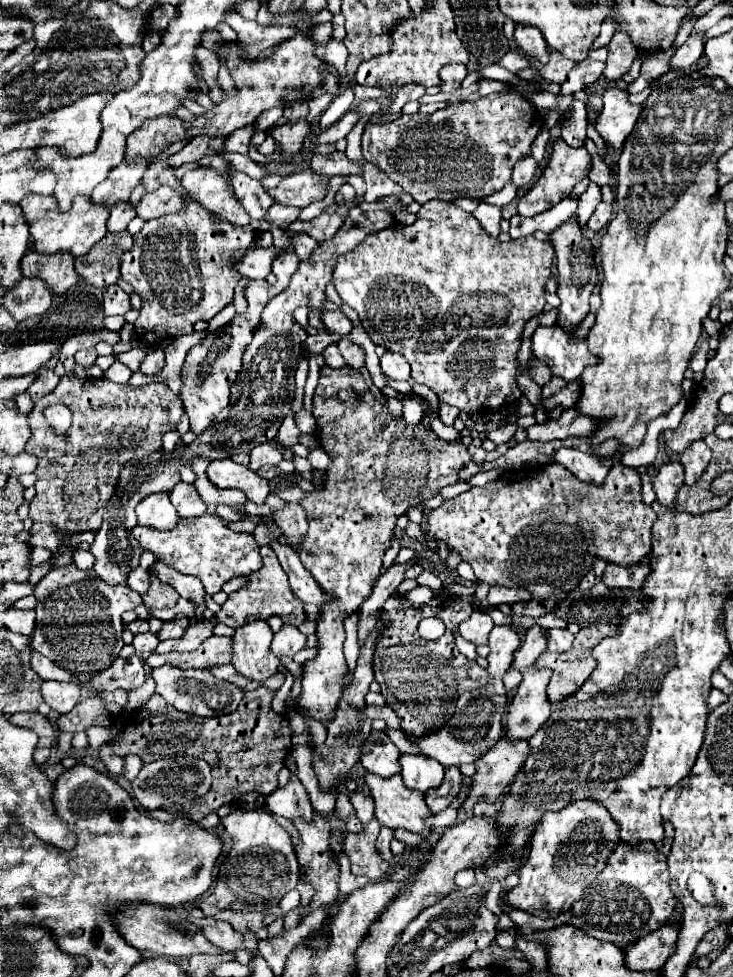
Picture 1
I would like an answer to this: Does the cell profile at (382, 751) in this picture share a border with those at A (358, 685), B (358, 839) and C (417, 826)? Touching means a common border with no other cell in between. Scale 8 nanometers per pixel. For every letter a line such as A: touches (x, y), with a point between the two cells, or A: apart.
A: touches (363, 744)
B: apart
C: touches (380, 775)

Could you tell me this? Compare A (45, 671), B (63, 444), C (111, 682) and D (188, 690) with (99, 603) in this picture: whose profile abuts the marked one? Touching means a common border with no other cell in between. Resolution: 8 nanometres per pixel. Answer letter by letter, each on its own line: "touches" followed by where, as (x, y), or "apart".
A: touches (58, 664)
B: touches (62, 565)
C: touches (103, 668)
D: apart

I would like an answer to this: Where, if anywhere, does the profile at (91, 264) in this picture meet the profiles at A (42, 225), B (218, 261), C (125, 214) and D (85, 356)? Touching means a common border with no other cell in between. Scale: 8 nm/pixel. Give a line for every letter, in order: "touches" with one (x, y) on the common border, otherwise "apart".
A: touches (91, 248)
B: touches (132, 245)
C: touches (116, 231)
D: apart

